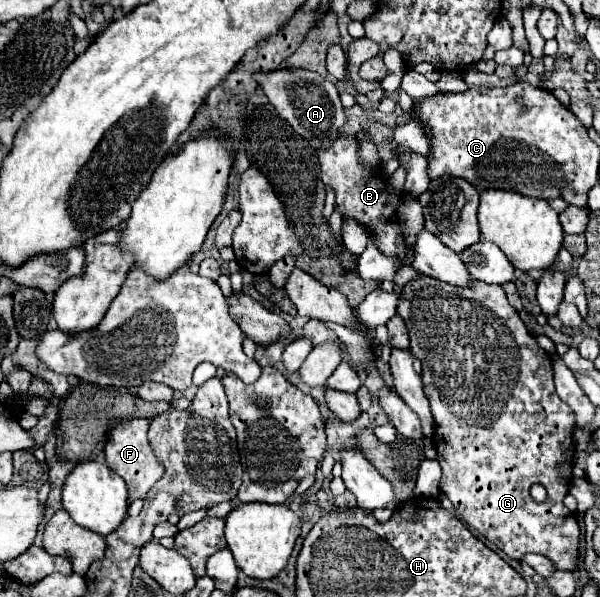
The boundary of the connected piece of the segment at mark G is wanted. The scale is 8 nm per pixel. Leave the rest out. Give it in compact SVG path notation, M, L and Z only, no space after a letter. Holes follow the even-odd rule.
M422 275L420 279L408 283L402 289L402 301L398 305L398 313L404 319L408 333L410 333L410 351L416 359L422 361L422 385L424 393L430 401L430 409L434 415L434 445L438 451L438 461L442 465L442 481L440 491L452 501L456 515L464 519L470 527L474 527L478 533L482 533L490 543L494 543L500 551L504 551L510 559L522 559L526 553L540 553L556 563L560 571L574 571L574 555L578 553L580 541L580 527L576 521L576 515L568 509L564 509L562 499L568 495L570 481L572 481L572 459L574 459L574 445L572 445L572 433L574 433L574 417L572 409L560 401L560 397L554 391L554 377L552 377L552 357L538 345L536 337L528 333L524 321L518 317L516 309L508 303L506 293L500 285L486 285L476 281L470 287L454 287L442 281L436 281L432 277ZM534 483L540 483L546 487L548 497L544 503L536 503L530 497L530 487Z

